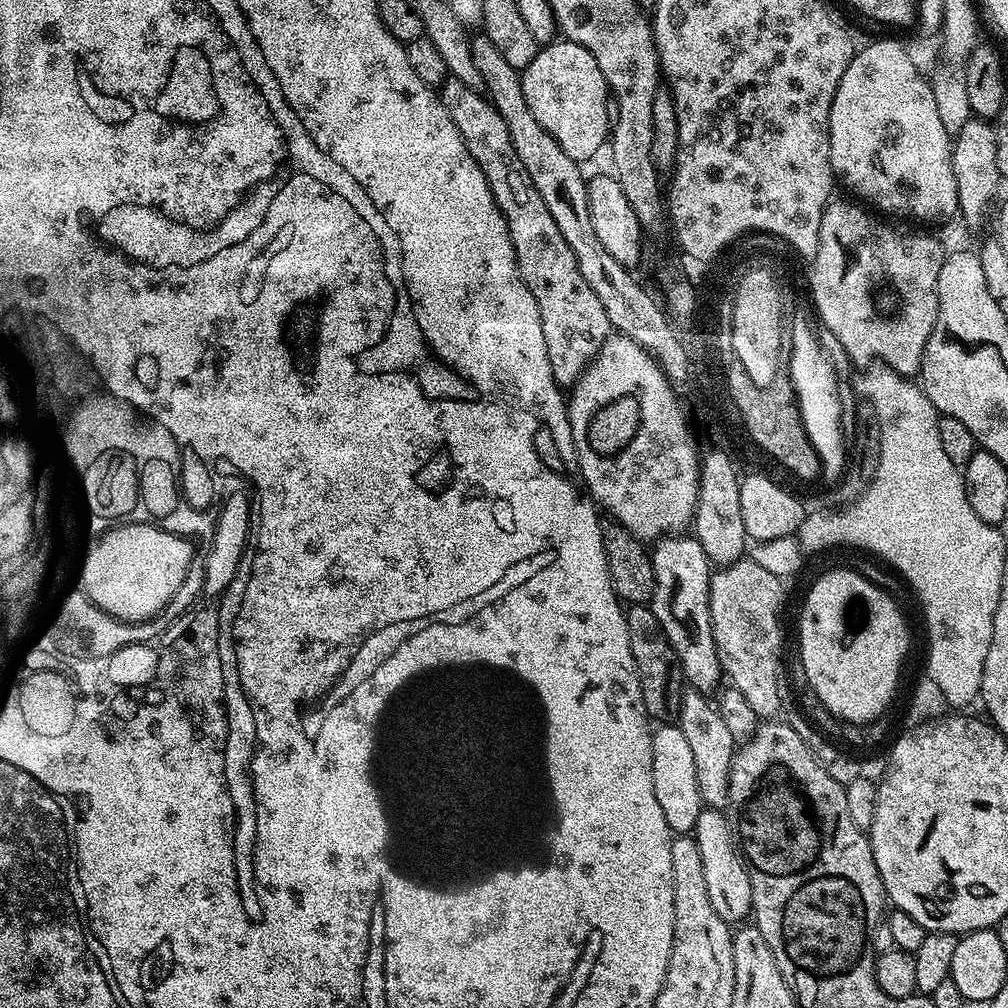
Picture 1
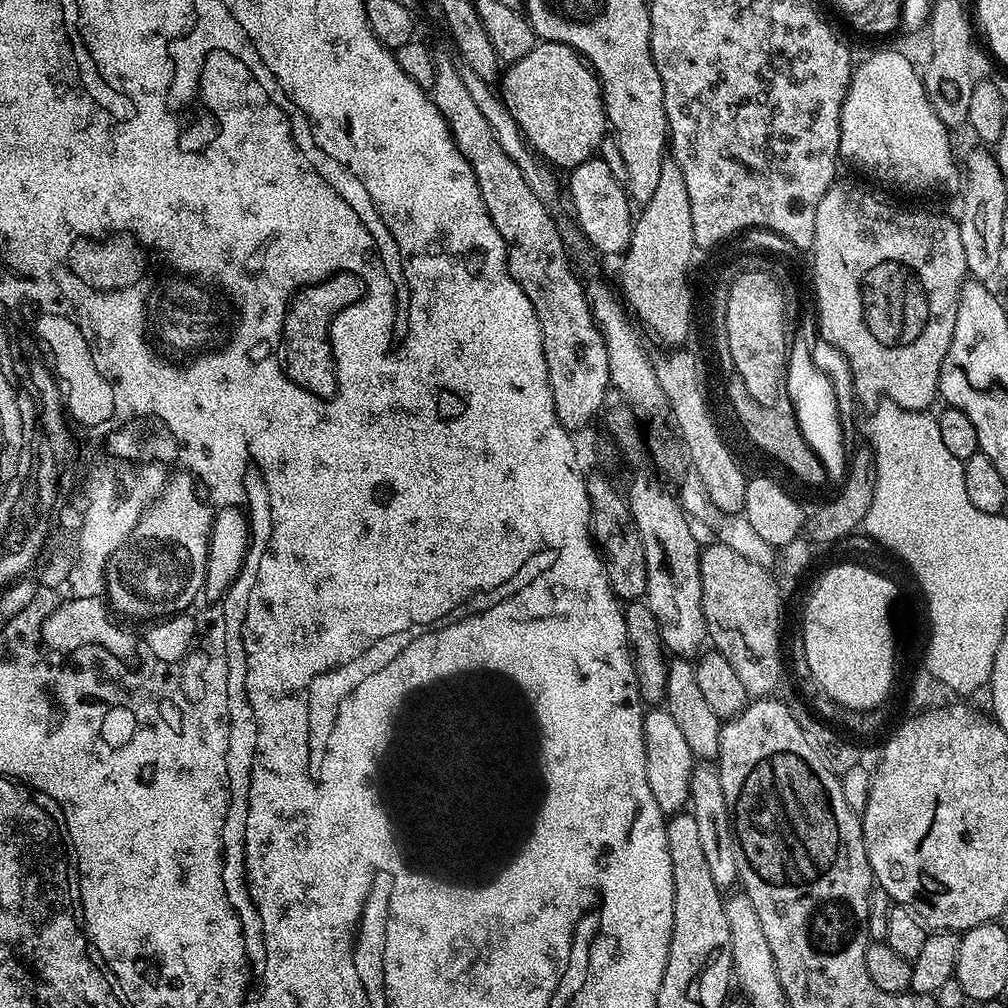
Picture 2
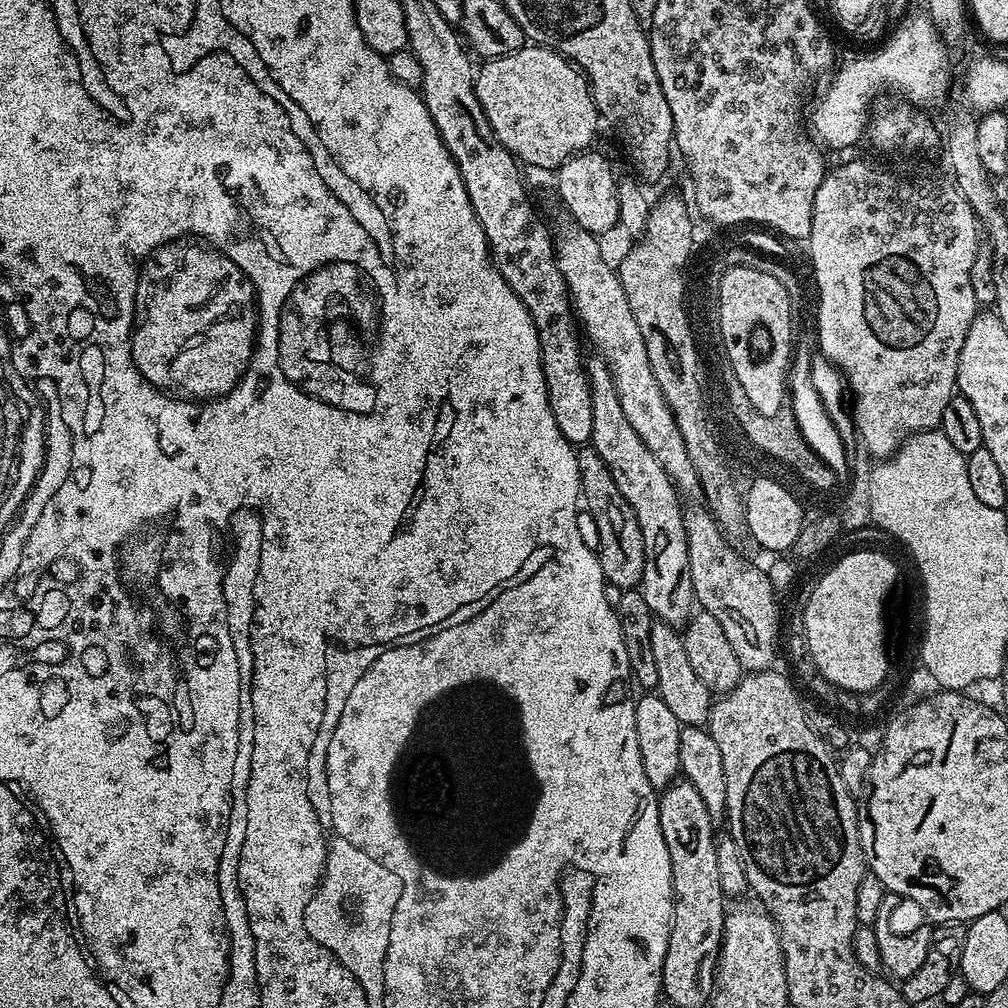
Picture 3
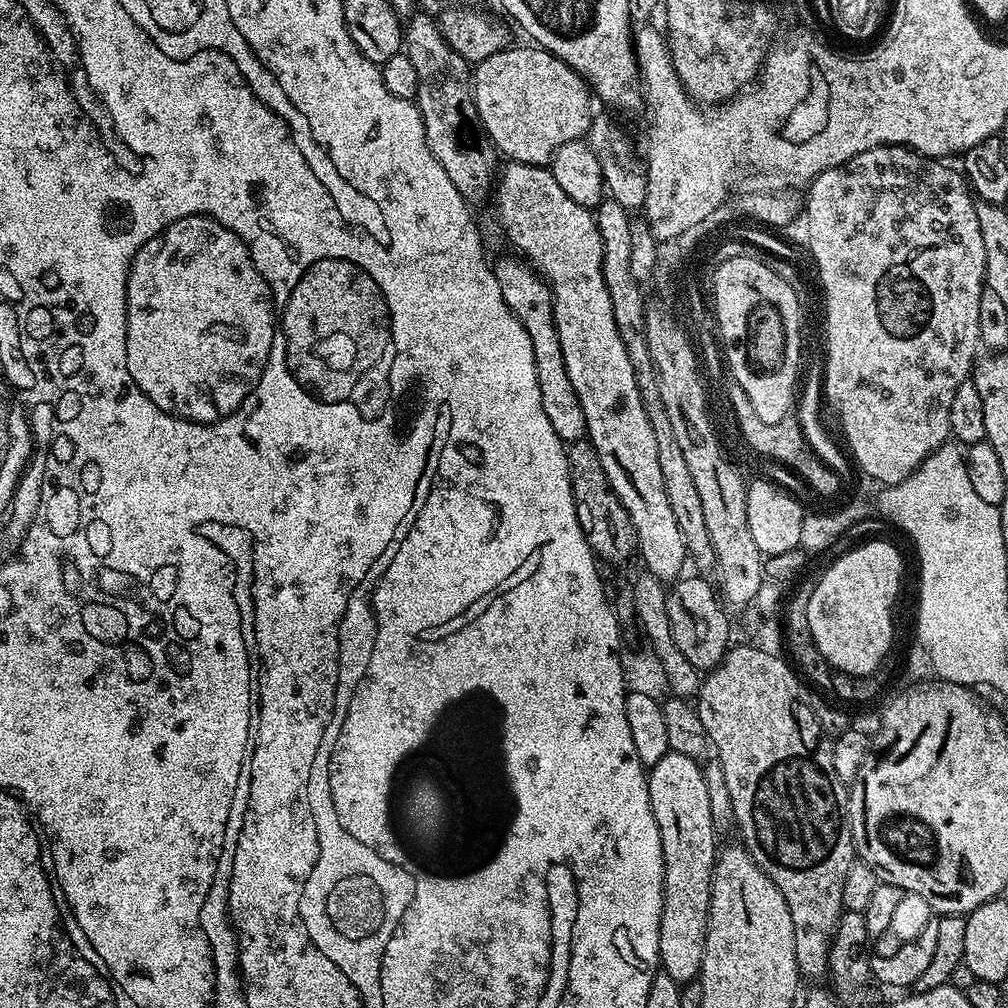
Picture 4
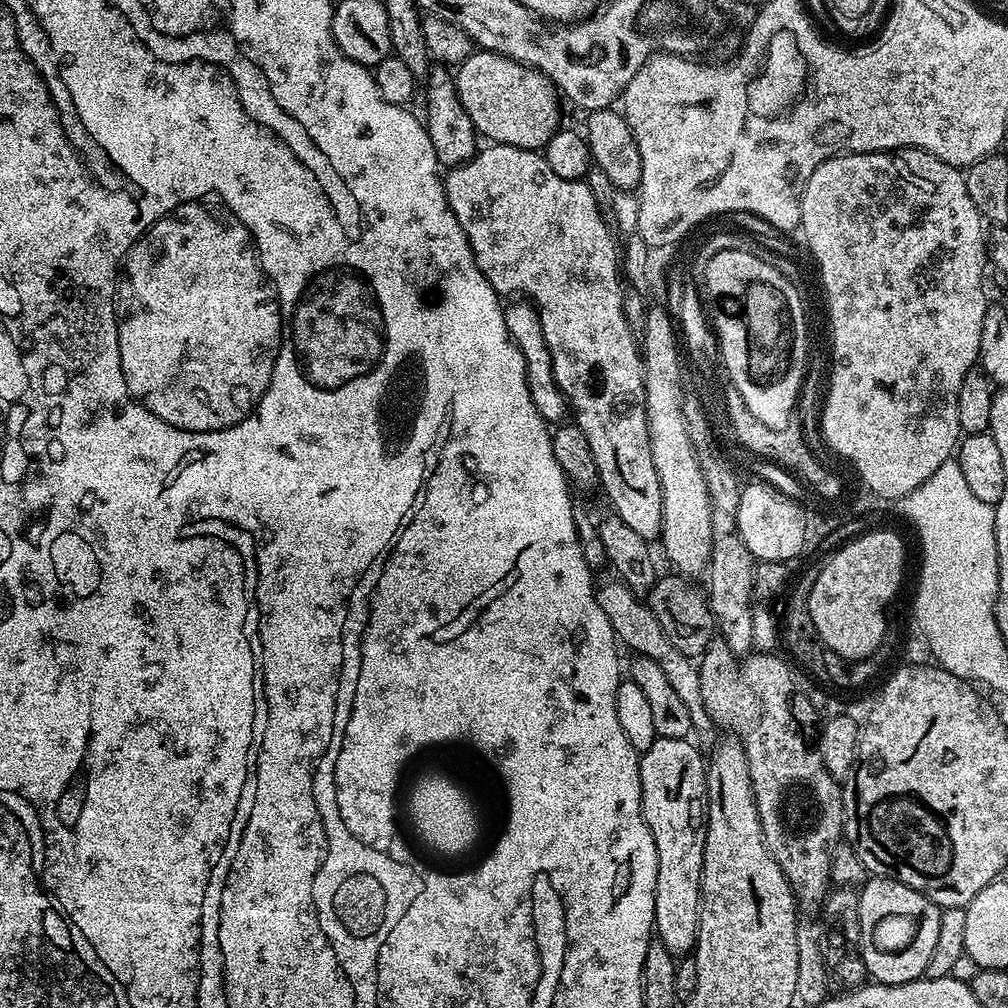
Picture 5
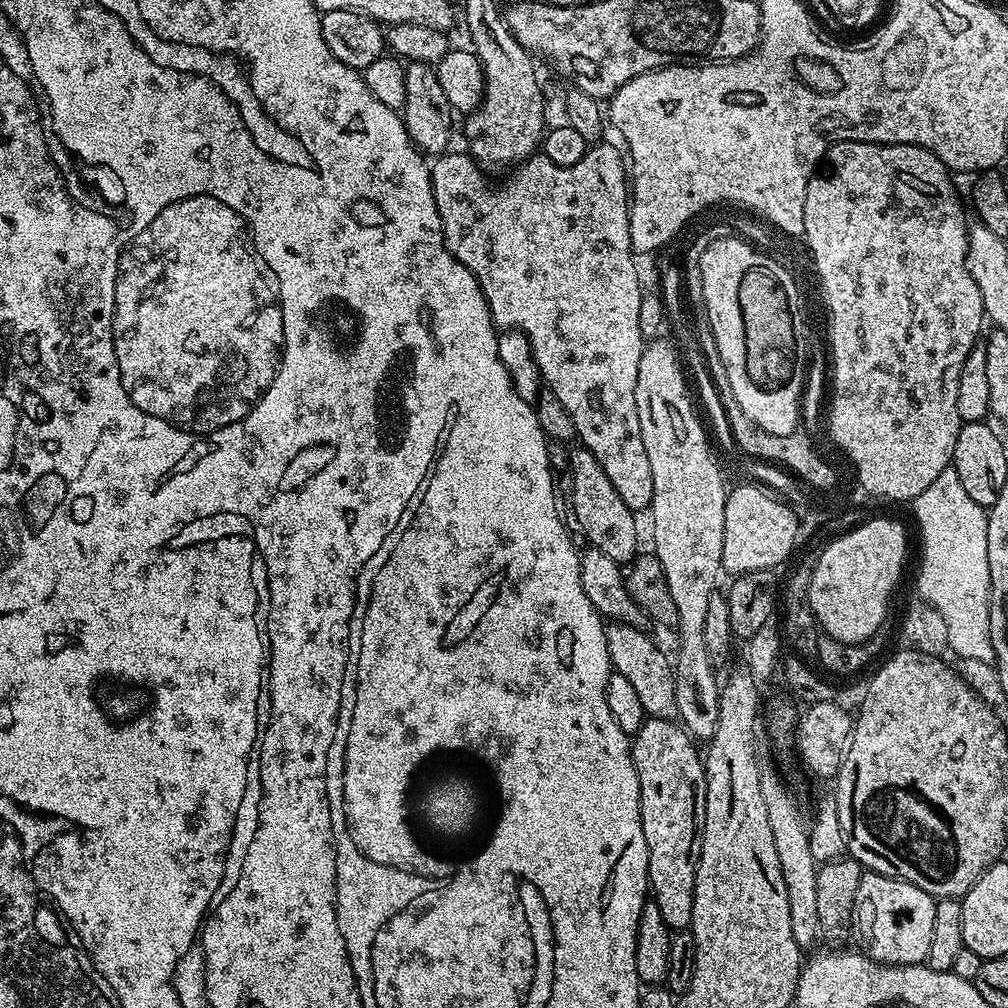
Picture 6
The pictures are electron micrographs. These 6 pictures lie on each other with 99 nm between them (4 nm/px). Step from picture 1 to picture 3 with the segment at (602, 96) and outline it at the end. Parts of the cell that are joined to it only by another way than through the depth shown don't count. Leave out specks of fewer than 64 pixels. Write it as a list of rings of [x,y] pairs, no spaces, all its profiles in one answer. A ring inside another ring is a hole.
[[[525,46],[514,54],[497,56],[481,63],[476,77],[476,97],[498,138],[498,142],[524,166],[558,169],[572,156],[591,149],[596,136],[598,113],[592,89],[579,68],[552,48]]]

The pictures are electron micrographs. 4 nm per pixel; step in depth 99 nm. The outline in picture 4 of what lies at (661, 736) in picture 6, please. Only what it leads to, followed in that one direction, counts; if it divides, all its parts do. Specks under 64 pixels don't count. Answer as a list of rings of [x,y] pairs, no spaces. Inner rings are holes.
[[[671,750],[662,758],[662,762],[651,765],[650,771],[647,773],[648,777],[648,793],[650,794],[650,806],[654,810],[654,822],[658,822],[658,834],[662,838],[662,854],[664,855],[664,905],[662,906],[662,918],[660,919],[660,968],[666,973],[670,978],[674,978],[676,983],[683,986],[688,983],[689,980],[694,980],[699,977],[700,967],[702,966],[702,954],[704,953],[704,947],[706,946],[706,930],[708,929],[708,915],[710,914],[710,894],[712,893],[712,875],[716,869],[716,857],[718,855],[718,843],[716,844],[716,839],[718,839],[718,833],[714,822],[712,821],[712,815],[710,814],[710,794],[706,790],[706,778],[704,777],[704,770],[701,761],[690,758],[686,754],[678,754]]]

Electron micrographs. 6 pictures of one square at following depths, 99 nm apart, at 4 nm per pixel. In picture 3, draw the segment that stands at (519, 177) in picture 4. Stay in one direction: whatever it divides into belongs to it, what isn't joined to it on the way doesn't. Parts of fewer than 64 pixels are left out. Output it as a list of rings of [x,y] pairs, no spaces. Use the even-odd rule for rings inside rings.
[[[589,359],[586,364],[588,384],[592,387],[592,409],[594,410],[594,430],[591,447],[610,466],[622,498],[630,502],[638,518],[638,526],[644,539],[644,578],[642,591],[646,606],[650,606],[653,617],[673,626],[687,624],[694,611],[694,597],[691,584],[690,559],[687,554],[686,528],[683,525],[684,508],[681,497],[666,470],[657,458],[646,448],[646,443],[630,426],[625,411],[619,402],[615,378],[607,360]]]

